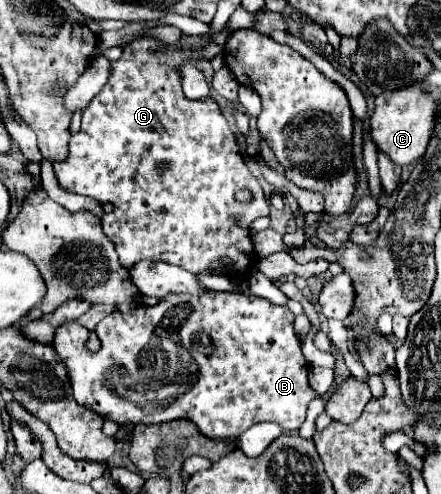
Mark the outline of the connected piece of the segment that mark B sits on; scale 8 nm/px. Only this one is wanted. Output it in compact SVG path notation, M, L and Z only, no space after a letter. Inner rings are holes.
M206 291L206 295L166 295L152 307L122 305L104 317L94 333L100 339L98 351L86 347L90 331L68 321L56 329L52 345L68 369L74 399L126 429L138 423L190 419L210 439L236 439L260 421L276 421L286 431L298 431L306 419L308 403L318 397L308 385L308 363L294 333L292 311L258 295Z

